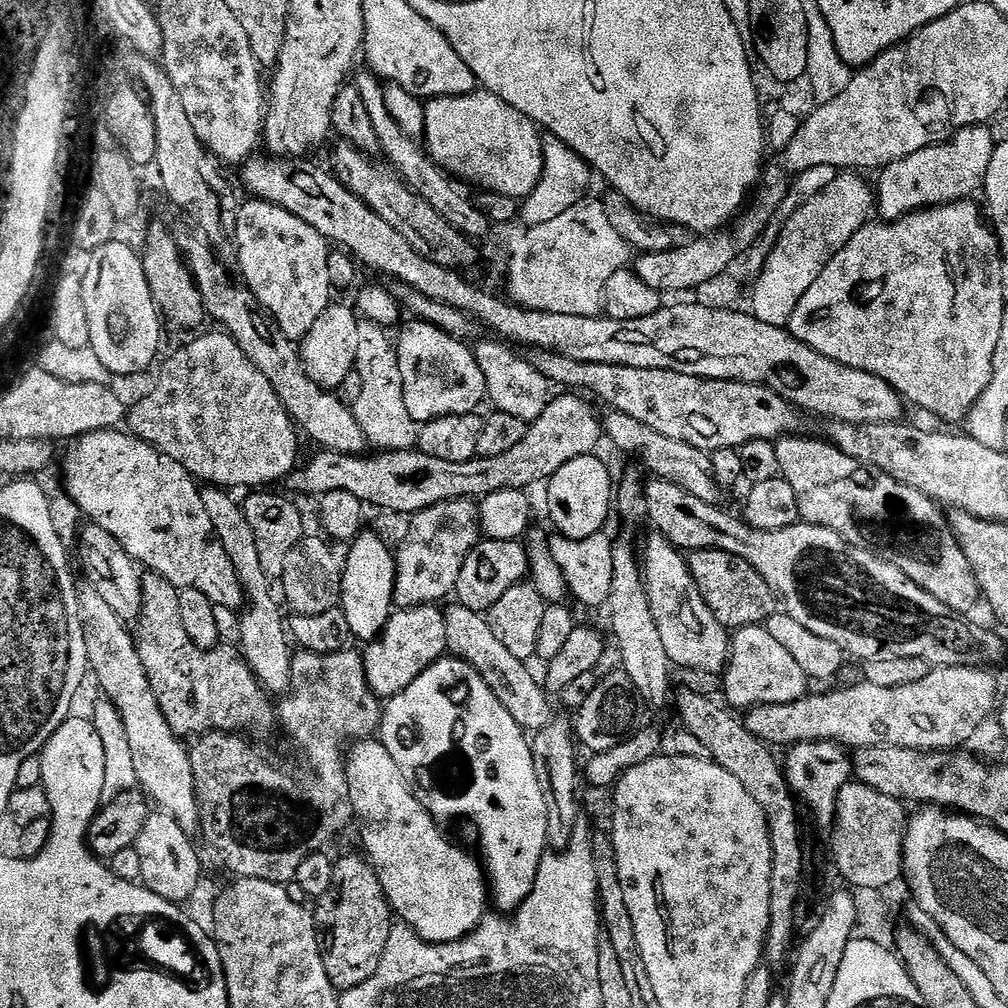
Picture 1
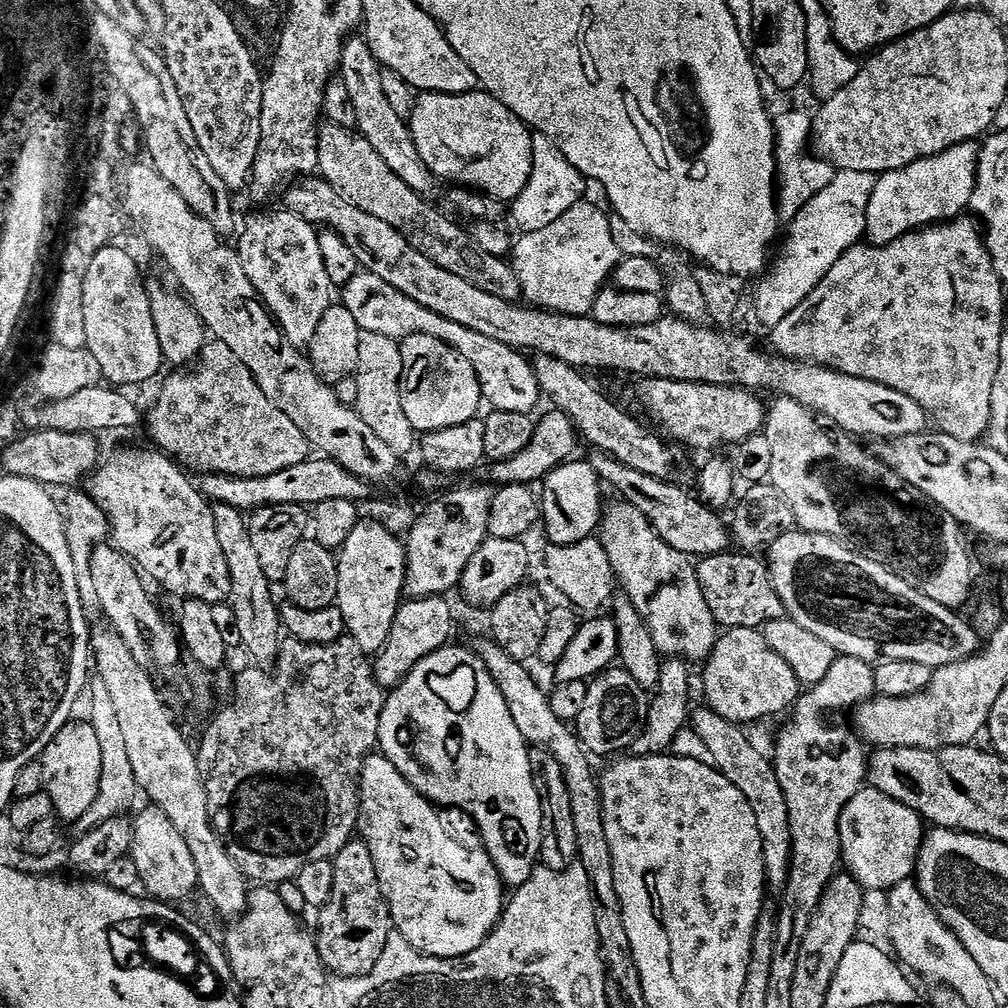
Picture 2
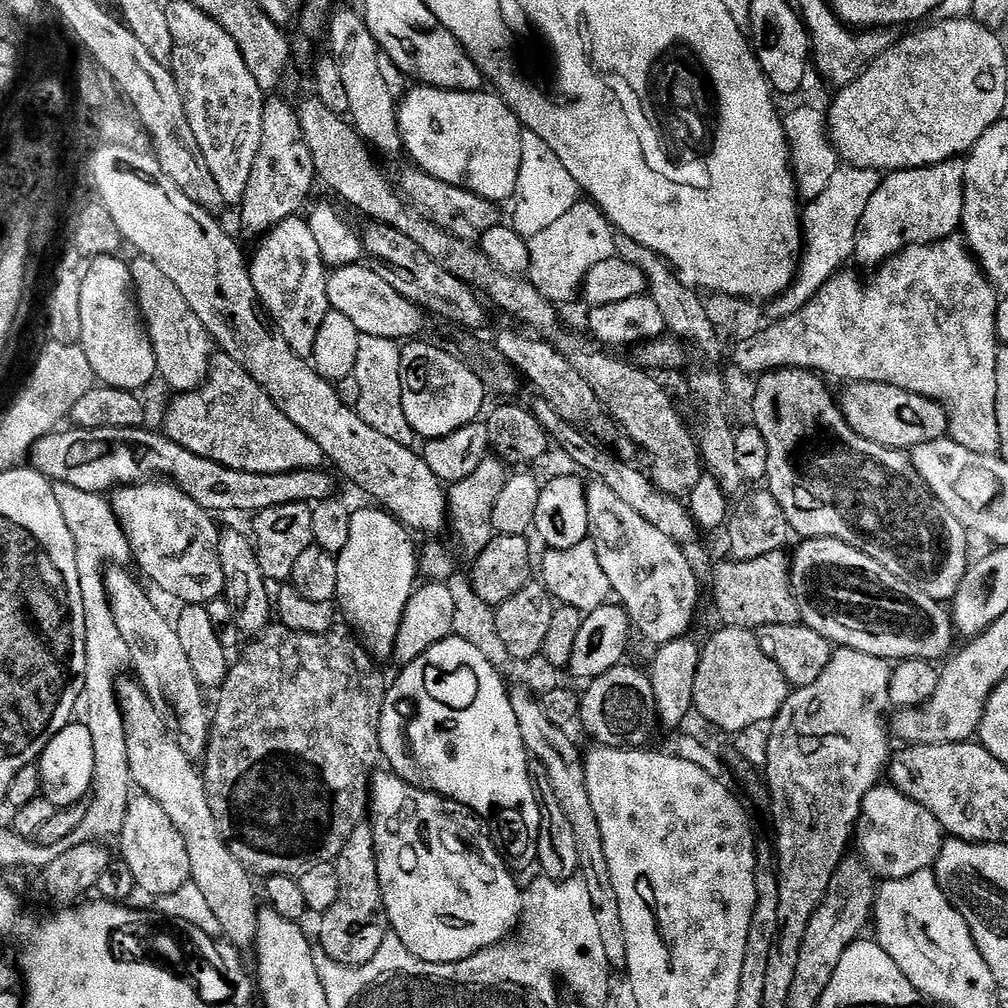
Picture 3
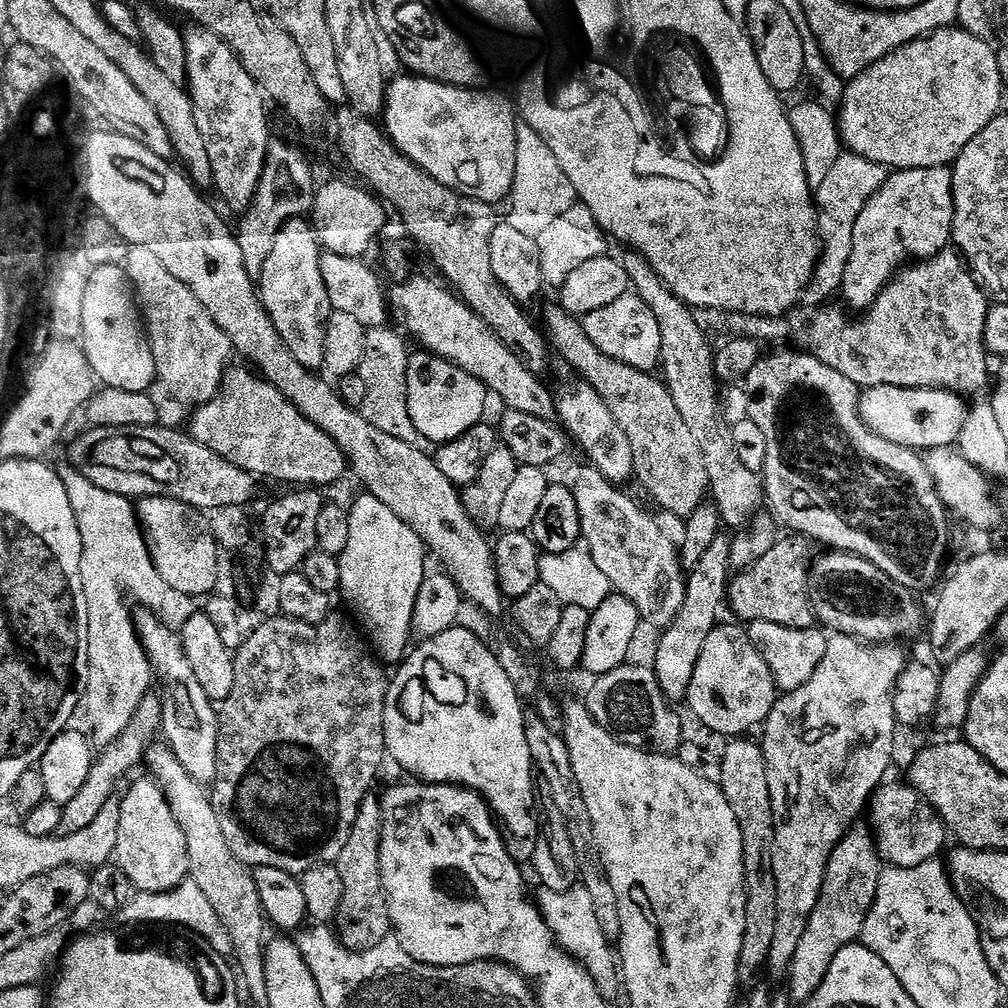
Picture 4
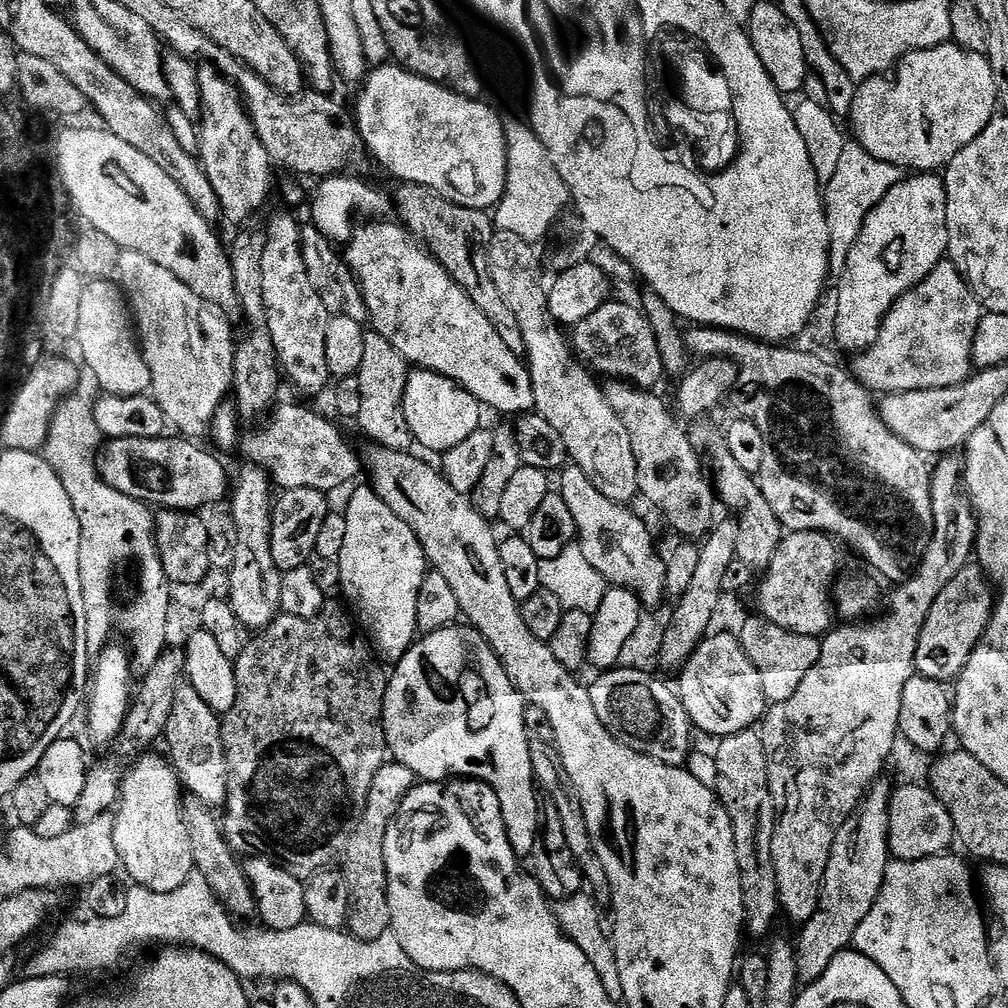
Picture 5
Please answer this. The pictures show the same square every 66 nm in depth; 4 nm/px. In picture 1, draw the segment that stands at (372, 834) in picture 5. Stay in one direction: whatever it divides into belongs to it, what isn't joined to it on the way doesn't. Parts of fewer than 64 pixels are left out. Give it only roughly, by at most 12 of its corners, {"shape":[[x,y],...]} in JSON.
{"shape":[[363,855],[337,859],[315,901],[326,974],[362,986],[394,913]]}

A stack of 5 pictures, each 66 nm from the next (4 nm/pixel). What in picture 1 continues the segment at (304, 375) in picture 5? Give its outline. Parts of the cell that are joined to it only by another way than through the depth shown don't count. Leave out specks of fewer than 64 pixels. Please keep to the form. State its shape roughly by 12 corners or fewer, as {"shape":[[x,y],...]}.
{"shape":[[282,207],[239,212],[243,283],[293,342],[334,300],[328,241]]}

